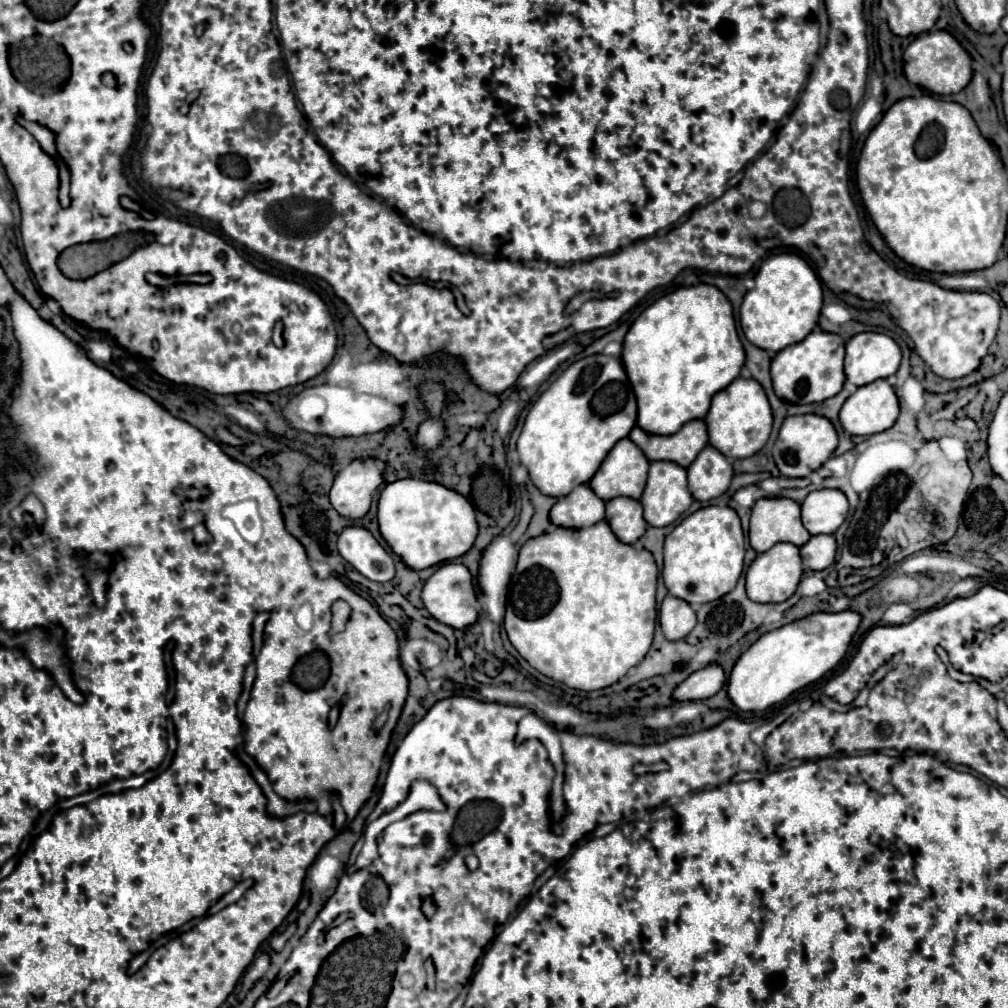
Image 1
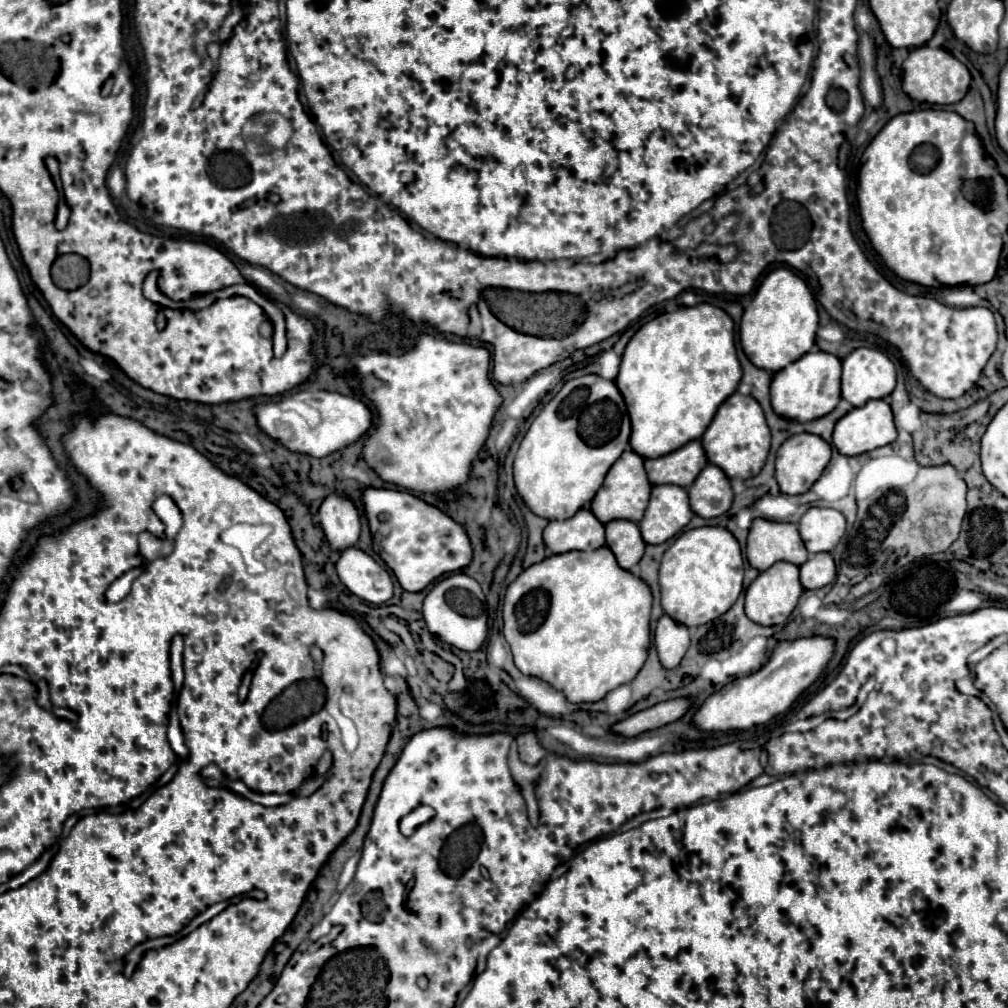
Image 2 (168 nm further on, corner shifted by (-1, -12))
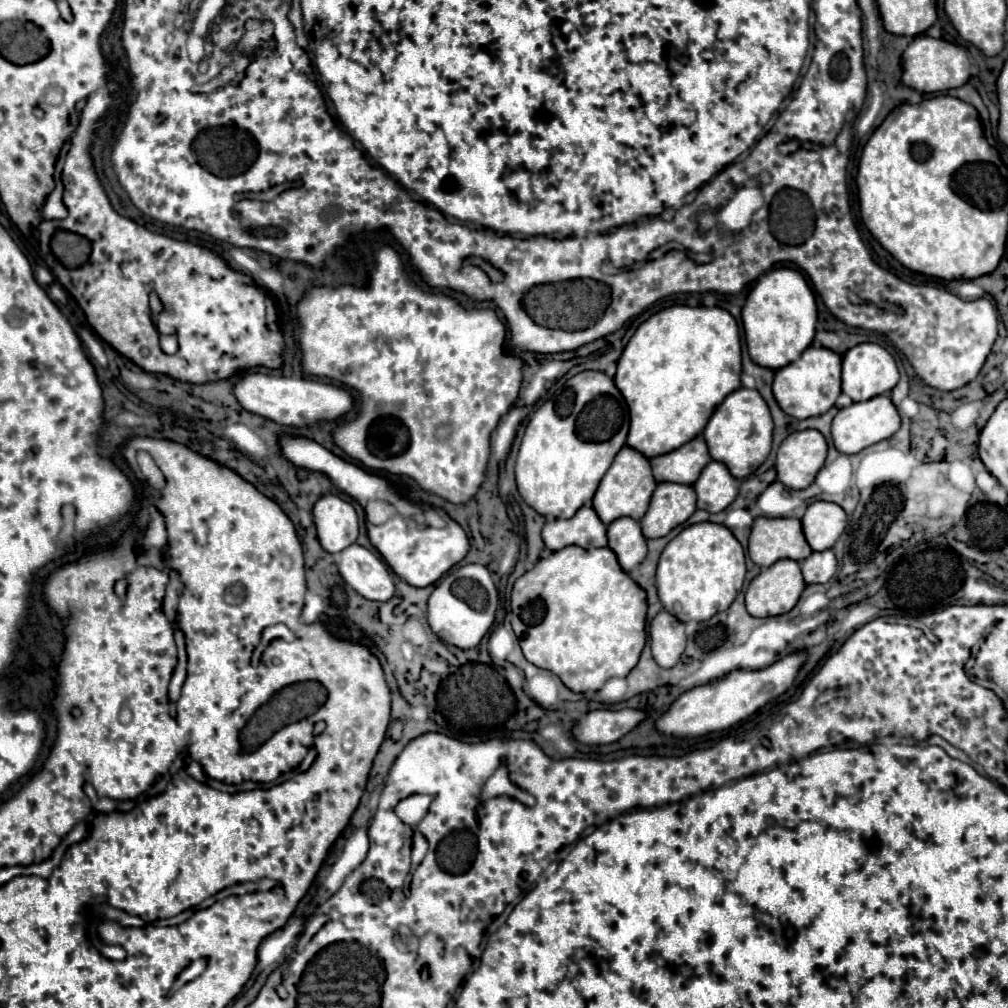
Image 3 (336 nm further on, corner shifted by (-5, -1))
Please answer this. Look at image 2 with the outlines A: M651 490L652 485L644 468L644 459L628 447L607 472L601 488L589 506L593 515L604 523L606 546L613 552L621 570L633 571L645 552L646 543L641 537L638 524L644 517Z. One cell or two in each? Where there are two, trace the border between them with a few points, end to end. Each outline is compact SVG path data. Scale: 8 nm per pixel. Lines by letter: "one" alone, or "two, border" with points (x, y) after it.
A: two, border (604, 524), (616, 518), (624, 518), (637, 524)

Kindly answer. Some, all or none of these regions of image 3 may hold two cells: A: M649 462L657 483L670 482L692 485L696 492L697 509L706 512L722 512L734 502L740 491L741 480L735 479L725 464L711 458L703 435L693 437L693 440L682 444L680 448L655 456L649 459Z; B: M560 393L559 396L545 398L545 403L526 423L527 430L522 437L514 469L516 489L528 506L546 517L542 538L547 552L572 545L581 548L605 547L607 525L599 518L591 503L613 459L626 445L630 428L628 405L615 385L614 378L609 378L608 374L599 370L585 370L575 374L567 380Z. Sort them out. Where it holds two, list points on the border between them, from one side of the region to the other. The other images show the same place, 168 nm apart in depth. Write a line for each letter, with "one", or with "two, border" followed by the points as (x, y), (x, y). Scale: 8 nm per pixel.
A: two, border (711, 458), (699, 472), (691, 484)
B: two, border (590, 504), (583, 505), (570, 517), (551, 517), (546, 519)

